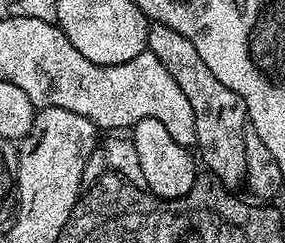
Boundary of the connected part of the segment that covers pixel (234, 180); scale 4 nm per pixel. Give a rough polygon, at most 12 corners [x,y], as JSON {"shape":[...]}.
{"shape":[[151,22],[146,50],[184,89],[201,166],[246,177],[246,106],[188,37]]}

